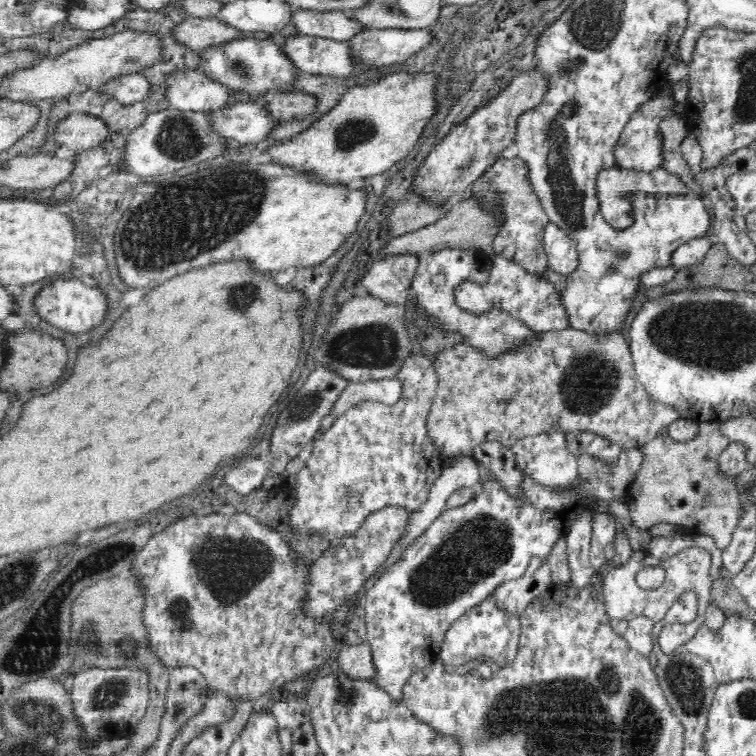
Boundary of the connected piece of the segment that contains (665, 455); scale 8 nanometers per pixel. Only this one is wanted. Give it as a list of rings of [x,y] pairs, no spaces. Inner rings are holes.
[[[700,420],[697,430],[688,440],[673,442],[669,437],[669,431],[664,430],[656,440],[642,448],[644,463],[642,470],[636,476],[632,488],[625,497],[629,504],[630,514],[634,526],[641,530],[648,530],[652,524],[666,523],[677,534],[704,535],[712,537],[720,549],[728,546],[731,539],[732,527],[740,514],[740,505],[737,502],[737,493],[733,483],[726,473],[722,472],[720,456],[729,443],[718,430],[718,421]]]

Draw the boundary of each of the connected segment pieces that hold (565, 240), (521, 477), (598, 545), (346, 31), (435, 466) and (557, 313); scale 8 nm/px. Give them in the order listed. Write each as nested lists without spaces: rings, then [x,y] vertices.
[[[550,223],[545,231],[544,249],[547,252],[549,269],[557,276],[568,277],[578,266],[578,251],[572,238],[554,223]]]
[[[497,440],[479,442],[471,450],[470,457],[488,470],[488,474],[508,498],[519,502],[519,508],[524,508],[528,502],[528,493],[524,487],[527,474],[516,466],[516,455],[511,446]]]
[[[605,513],[595,514],[595,526],[592,528],[592,542],[590,542],[590,565],[598,572],[600,566],[607,561],[606,548],[615,537],[616,520]]]
[[[291,9],[289,16],[294,32],[328,38],[338,42],[348,40],[355,32],[363,30],[343,11]]]
[[[420,352],[410,354],[401,362],[395,377],[402,383],[402,392],[395,404],[386,405],[372,400],[359,402],[353,410],[348,409],[338,416],[320,438],[311,443],[310,458],[296,476],[293,503],[287,510],[289,534],[293,538],[318,538],[329,542],[342,540],[354,536],[367,522],[366,518],[387,507],[414,512],[424,504],[432,487],[442,477],[444,464],[449,464],[449,460],[442,456],[428,429],[439,382],[434,358]]]
[[[499,255],[490,258],[492,260],[492,276],[488,280],[488,288],[482,292],[475,286],[458,286],[459,306],[468,311],[482,314],[486,311],[486,305],[498,302],[503,313],[510,313],[514,318],[521,320],[529,332],[563,329],[568,327],[567,314],[564,306],[560,305],[560,297],[556,293],[554,282],[547,278],[536,280],[524,273],[516,263],[508,261]]]

